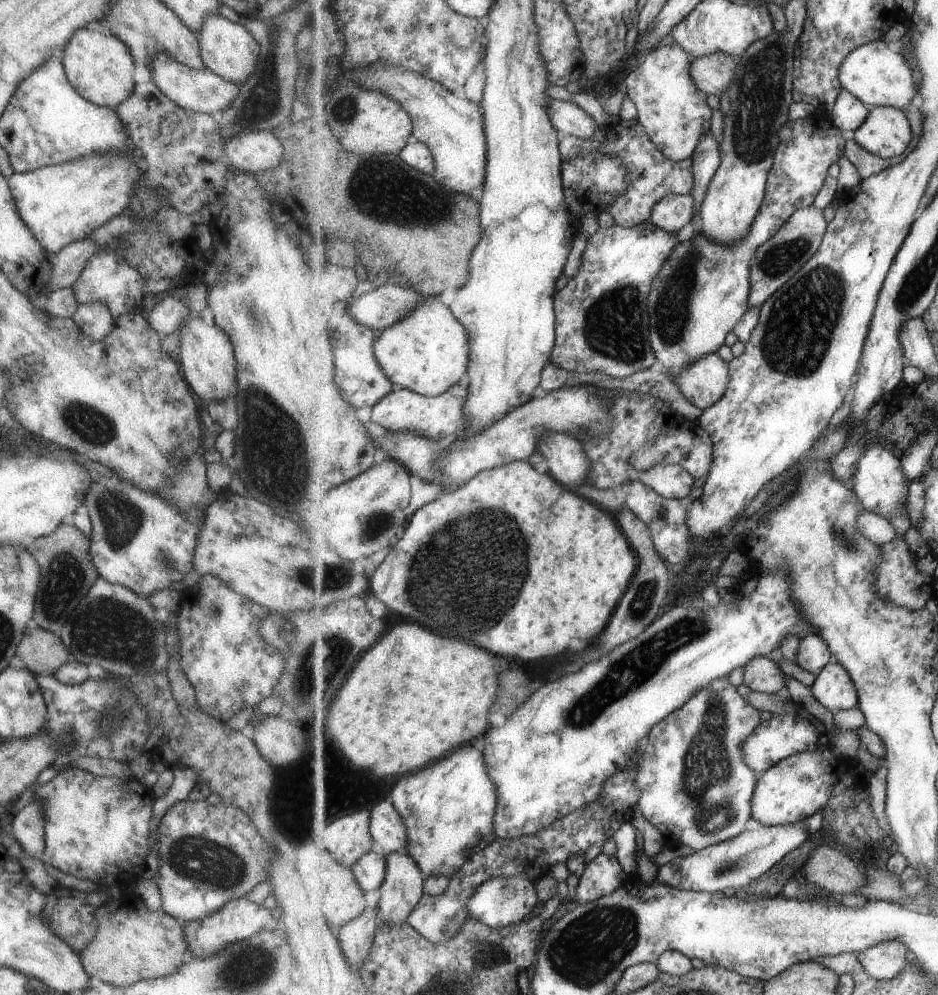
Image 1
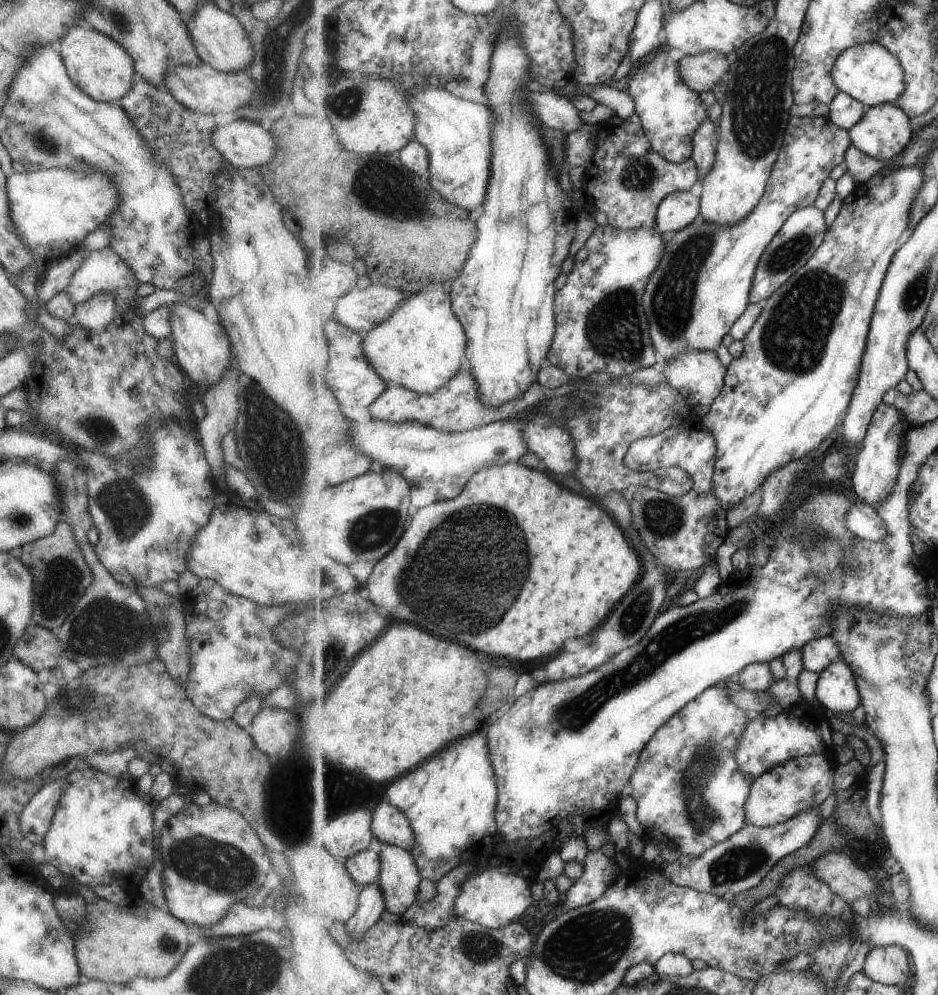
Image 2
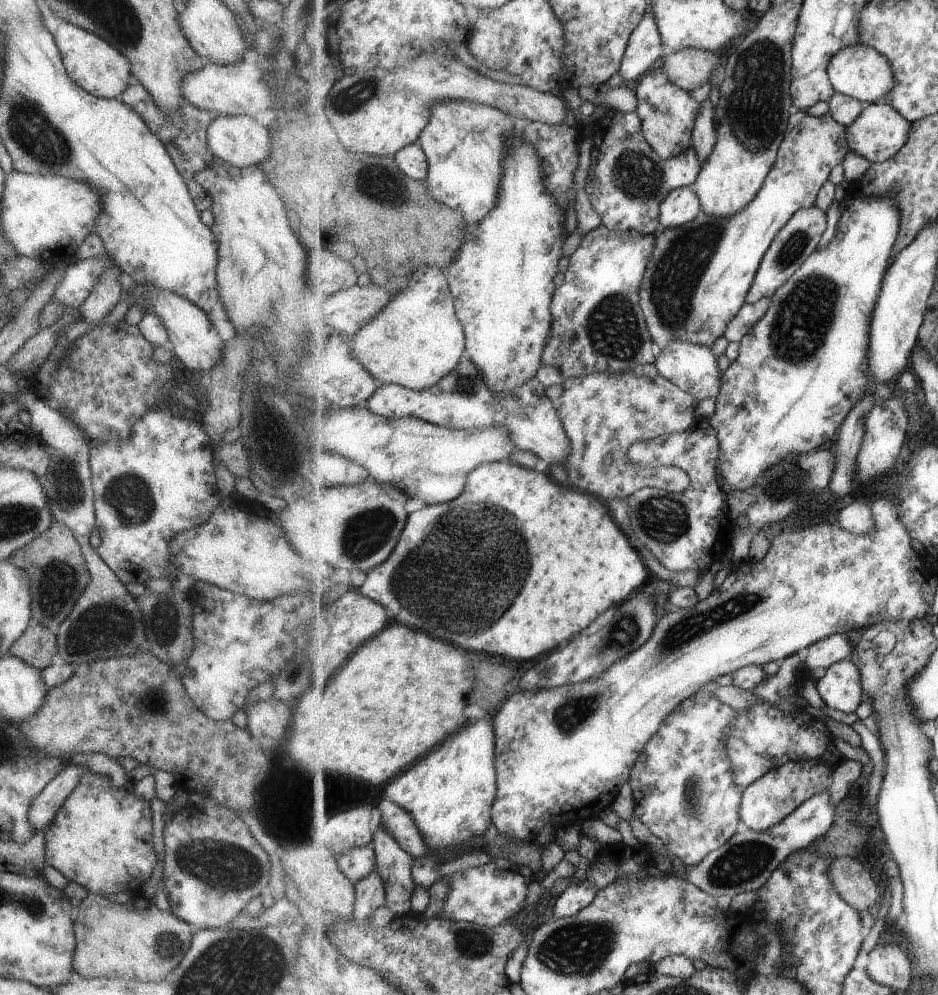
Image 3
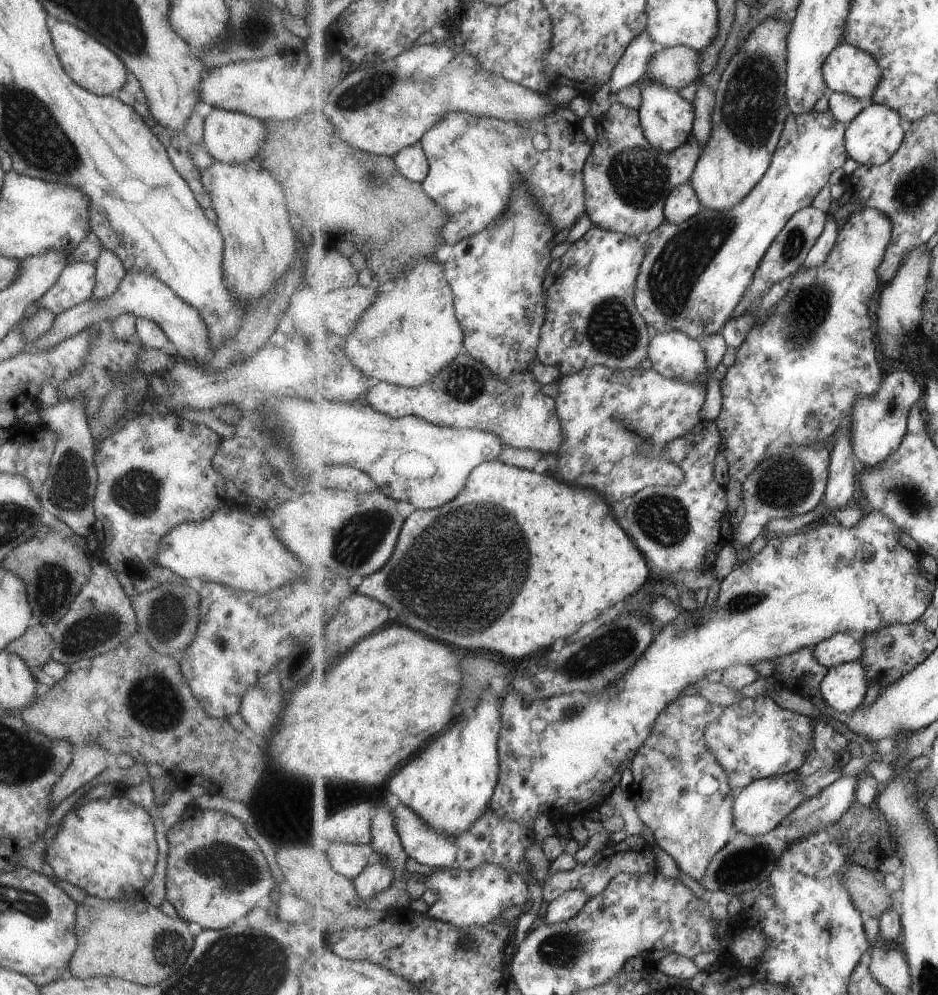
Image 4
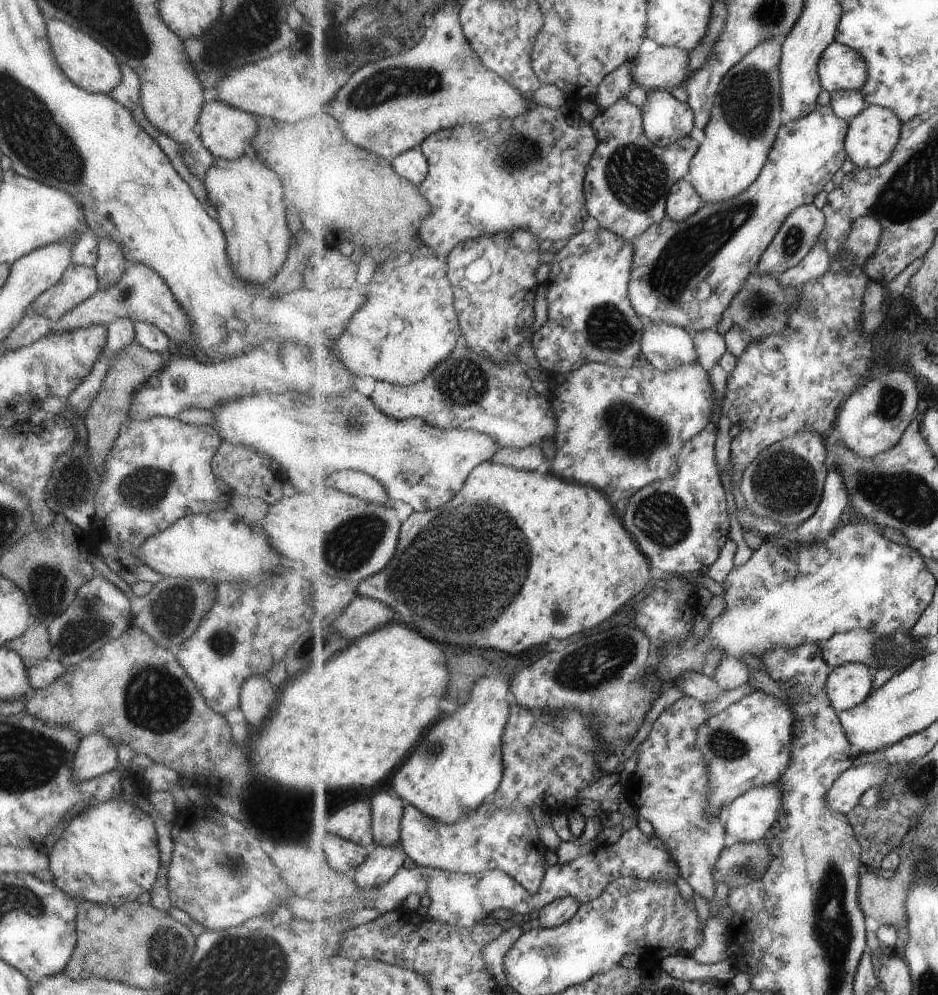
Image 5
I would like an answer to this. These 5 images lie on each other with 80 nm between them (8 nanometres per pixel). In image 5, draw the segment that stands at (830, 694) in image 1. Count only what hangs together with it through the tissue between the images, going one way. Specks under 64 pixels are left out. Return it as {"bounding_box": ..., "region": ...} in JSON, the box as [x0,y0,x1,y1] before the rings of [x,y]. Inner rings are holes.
{"bounding_box":[826,663,873,710],"region":[[[863,663],[834,668],[826,682],[826,691],[835,710],[851,710],[863,704],[872,695],[873,675],[873,668]]]}

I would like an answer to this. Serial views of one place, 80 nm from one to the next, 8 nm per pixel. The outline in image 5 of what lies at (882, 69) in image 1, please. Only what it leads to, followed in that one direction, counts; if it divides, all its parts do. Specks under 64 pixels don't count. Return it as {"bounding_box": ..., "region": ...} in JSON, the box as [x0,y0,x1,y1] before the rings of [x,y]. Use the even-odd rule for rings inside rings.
{"bounding_box":[818,42,870,91],"region":[[[833,42],[818,66],[823,88],[833,91],[861,91],[870,77],[866,58],[854,48]]]}

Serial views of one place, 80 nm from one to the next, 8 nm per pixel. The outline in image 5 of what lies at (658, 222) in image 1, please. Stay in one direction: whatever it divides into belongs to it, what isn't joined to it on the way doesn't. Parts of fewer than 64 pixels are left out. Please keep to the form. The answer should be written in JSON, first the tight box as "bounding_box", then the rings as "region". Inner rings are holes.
{"bounding_box":[666,177,705,221],"region":[[[683,177],[671,189],[666,202],[666,213],[672,221],[686,221],[705,204],[703,197],[695,190],[689,177]]]}

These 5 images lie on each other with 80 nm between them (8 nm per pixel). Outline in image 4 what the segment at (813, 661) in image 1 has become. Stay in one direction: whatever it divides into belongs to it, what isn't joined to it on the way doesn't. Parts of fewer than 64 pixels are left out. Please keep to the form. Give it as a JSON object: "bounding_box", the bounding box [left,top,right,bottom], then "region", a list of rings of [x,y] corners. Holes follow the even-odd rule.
{"bounding_box":[814,632,864,669],"region":[[[849,632],[837,633],[818,644],[814,652],[815,658],[828,669],[841,663],[859,661],[864,653],[861,638],[862,636]]]}

